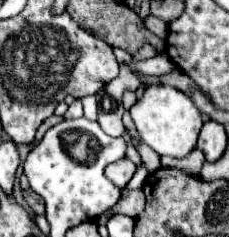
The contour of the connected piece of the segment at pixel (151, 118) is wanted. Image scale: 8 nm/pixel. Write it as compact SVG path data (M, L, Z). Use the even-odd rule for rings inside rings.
M149 84L141 100L131 108L131 118L147 146L151 146L159 156L173 158L183 158L195 148L199 130L203 126L201 112L193 104L193 100L187 94L181 94L181 90L165 84Z

